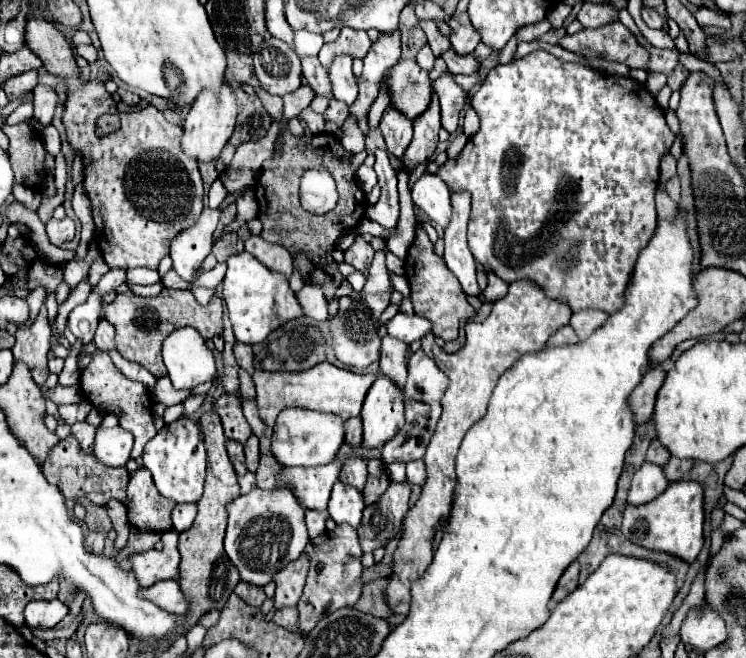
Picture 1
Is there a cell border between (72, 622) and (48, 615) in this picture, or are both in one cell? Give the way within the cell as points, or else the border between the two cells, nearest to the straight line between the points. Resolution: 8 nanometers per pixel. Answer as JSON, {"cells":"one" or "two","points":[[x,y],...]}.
{"cells":"two","points":[[32,630],[51,629],[52,627],[55,627],[58,623],[60,623],[60,621],[62,621],[62,619],[64,619],[64,617],[69,613]]}

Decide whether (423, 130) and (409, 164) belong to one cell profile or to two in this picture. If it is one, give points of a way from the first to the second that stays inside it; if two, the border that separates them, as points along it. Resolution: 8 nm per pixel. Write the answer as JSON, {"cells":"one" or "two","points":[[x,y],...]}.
{"cells":"one","points":[[423,148]]}

